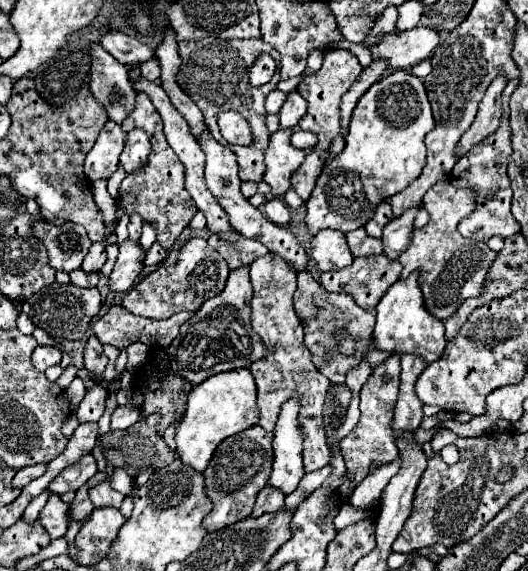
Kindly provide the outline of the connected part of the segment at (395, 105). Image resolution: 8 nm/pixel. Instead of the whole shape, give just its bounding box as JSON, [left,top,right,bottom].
[306,71,434,235]

